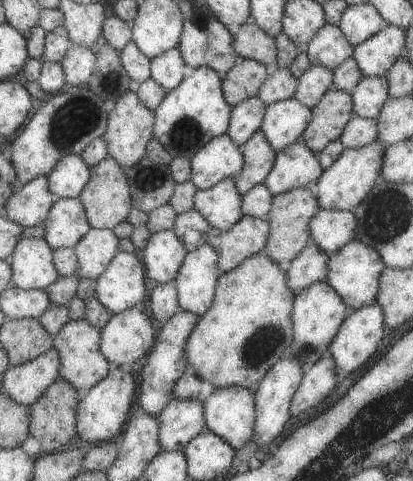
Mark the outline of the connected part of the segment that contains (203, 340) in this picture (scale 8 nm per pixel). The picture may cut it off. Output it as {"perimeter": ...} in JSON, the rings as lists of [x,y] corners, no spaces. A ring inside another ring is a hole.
{"perimeter":[[[260,252],[245,258],[238,266],[221,274],[216,281],[214,298],[208,310],[198,317],[196,326],[186,338],[184,346],[186,364],[194,370],[194,376],[198,376],[202,382],[210,382],[216,388],[242,386],[253,391],[270,367],[282,358],[284,350],[290,349],[292,302],[294,292],[290,292],[290,288],[286,286],[284,270],[280,270],[270,258],[266,258]]]}

